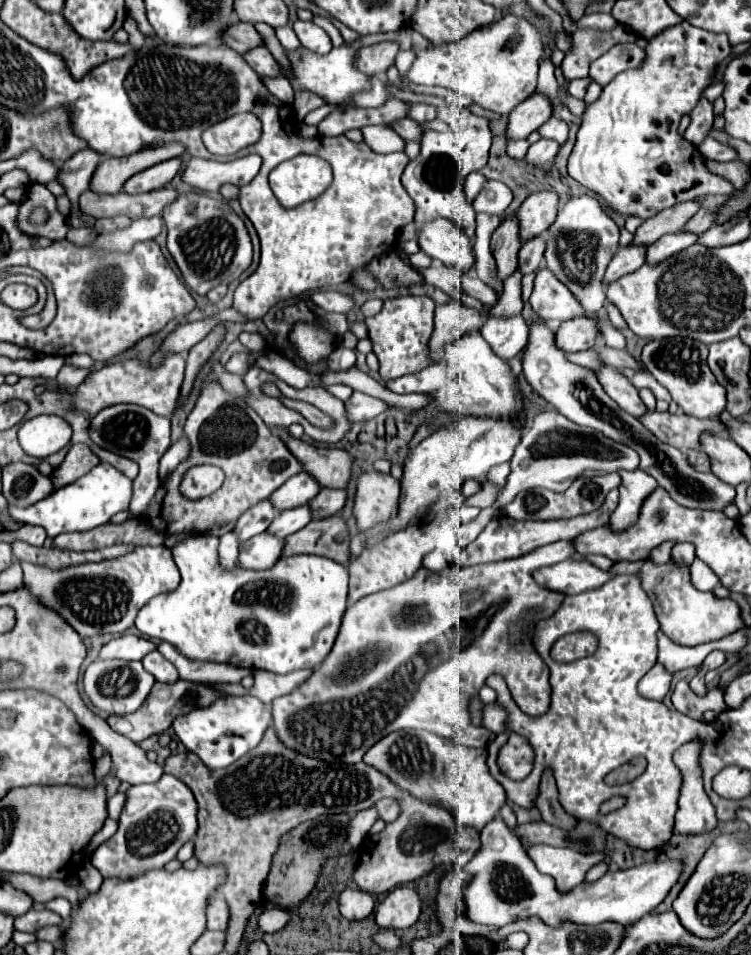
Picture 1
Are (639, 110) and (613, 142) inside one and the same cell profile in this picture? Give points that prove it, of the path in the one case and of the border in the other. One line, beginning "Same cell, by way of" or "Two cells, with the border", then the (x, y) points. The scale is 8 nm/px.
Same cell, by way of (632, 143), (620, 146)

